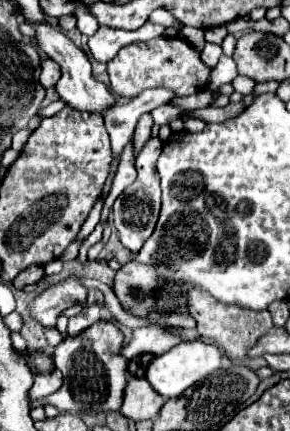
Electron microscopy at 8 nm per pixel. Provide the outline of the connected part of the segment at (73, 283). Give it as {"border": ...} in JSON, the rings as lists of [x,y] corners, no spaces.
{"border":[[[71,275],[57,285],[51,285],[45,293],[41,293],[31,303],[31,315],[43,323],[43,327],[51,329],[56,326],[57,315],[73,305],[87,305],[87,287],[81,285],[81,277]]]}

